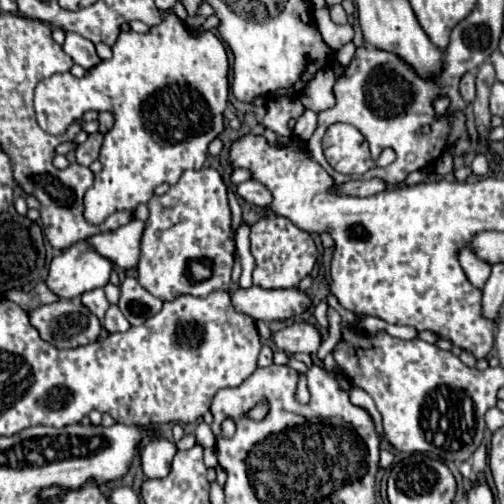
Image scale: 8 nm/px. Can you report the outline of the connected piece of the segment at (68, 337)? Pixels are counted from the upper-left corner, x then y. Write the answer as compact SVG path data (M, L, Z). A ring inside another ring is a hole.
M59 300L31 310L29 322L45 342L59 350L91 344L101 334L97 316L71 300Z

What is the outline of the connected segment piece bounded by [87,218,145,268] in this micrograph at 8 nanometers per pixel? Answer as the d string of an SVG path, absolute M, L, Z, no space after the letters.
M133 218L123 228L107 232L103 236L91 236L87 242L101 254L107 256L115 266L135 268L141 256L141 236L145 232L145 222Z

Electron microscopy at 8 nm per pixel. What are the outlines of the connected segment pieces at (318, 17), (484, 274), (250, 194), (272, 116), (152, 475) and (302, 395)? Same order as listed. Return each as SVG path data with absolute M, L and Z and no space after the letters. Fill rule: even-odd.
M329 8L315 10L315 22L317 22L323 38L327 40L329 48L333 48L335 54L337 54L337 50L339 50L341 46L345 46L347 42L353 40L353 28L351 28L351 24L345 24L345 26L335 24L335 22L329 18Z
M463 250L459 254L459 262L461 262L461 268L463 268L467 280L475 288L483 288L489 274L491 274L491 266L483 264L483 260L475 260L475 256L471 256L471 252L467 252L467 250Z
M247 180L247 182L239 184L239 186L235 188L235 194L237 194L239 198L243 198L245 202L255 204L255 206L267 206L267 204L271 202L269 190L267 190L263 184L255 182L255 180Z
M279 96L279 100L269 98L263 126L267 130L273 130L275 134L289 136L289 132L291 132L289 120L299 118L301 114L303 114L303 104L299 98L291 98L291 96Z
M153 438L143 450L141 450L141 468L145 478L159 480L165 478L171 470L171 460L175 456L177 448L165 438Z
M300 374L296 391L296 399L301 404L307 404L310 401L310 393L307 387L305 374Z

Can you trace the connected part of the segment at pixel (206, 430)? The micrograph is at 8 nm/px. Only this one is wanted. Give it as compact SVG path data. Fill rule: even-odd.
M205 422L197 426L195 438L197 438L197 444L201 444L203 448L213 448L213 446L215 446L215 436L213 436L211 428L209 428Z

